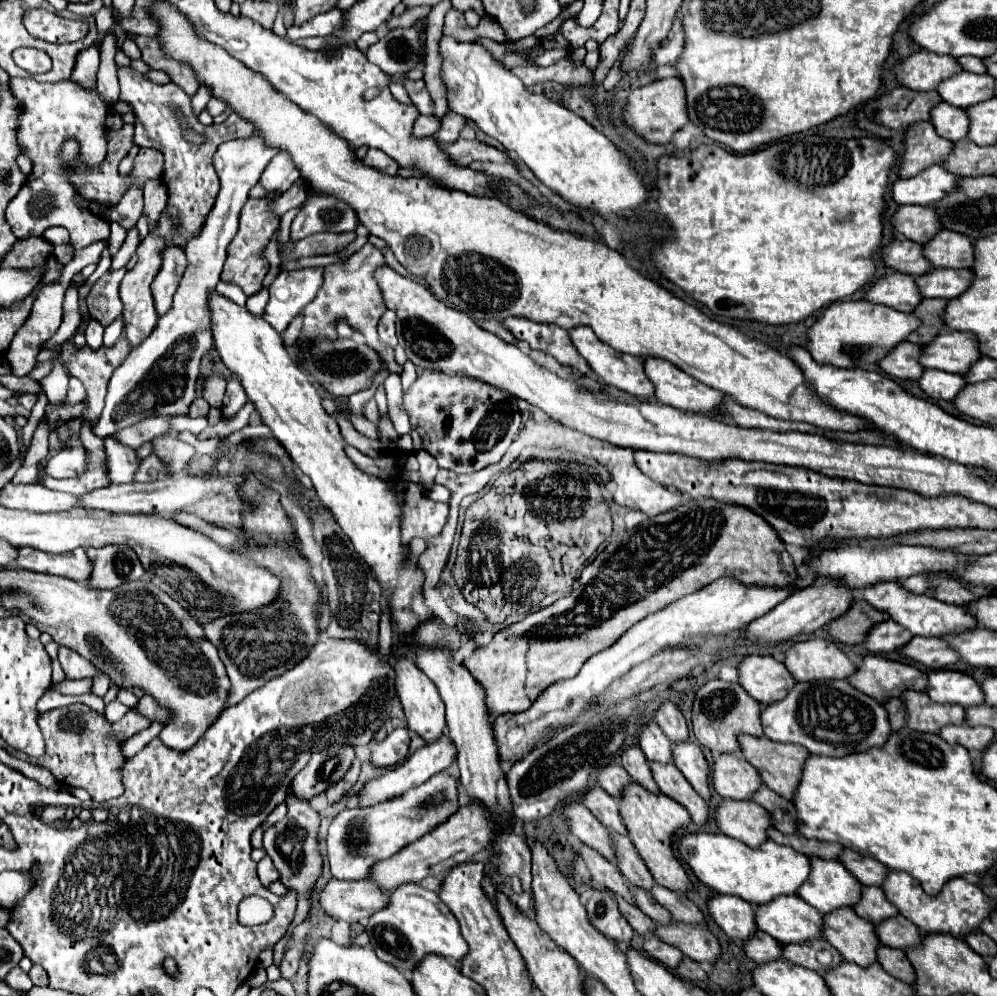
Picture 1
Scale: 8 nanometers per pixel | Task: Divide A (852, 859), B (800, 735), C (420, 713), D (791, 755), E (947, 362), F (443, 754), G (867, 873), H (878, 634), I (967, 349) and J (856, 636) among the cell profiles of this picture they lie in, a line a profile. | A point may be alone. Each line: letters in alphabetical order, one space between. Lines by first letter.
A G
B
C
D
E I
F
H
J

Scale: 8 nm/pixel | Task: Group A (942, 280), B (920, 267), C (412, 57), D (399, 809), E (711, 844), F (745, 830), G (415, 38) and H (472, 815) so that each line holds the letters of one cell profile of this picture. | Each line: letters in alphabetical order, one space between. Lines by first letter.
A
B
C G
D
E
F
H

